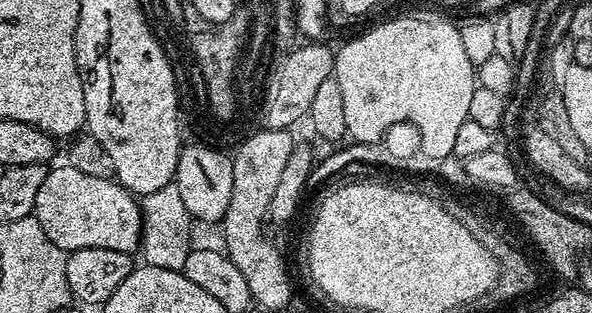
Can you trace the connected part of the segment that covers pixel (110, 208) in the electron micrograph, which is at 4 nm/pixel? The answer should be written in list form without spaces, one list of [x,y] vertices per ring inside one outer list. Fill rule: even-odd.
[[[68,165],[54,166],[35,197],[36,226],[63,252],[119,249],[136,252],[142,239],[142,204],[112,178],[91,177]]]

